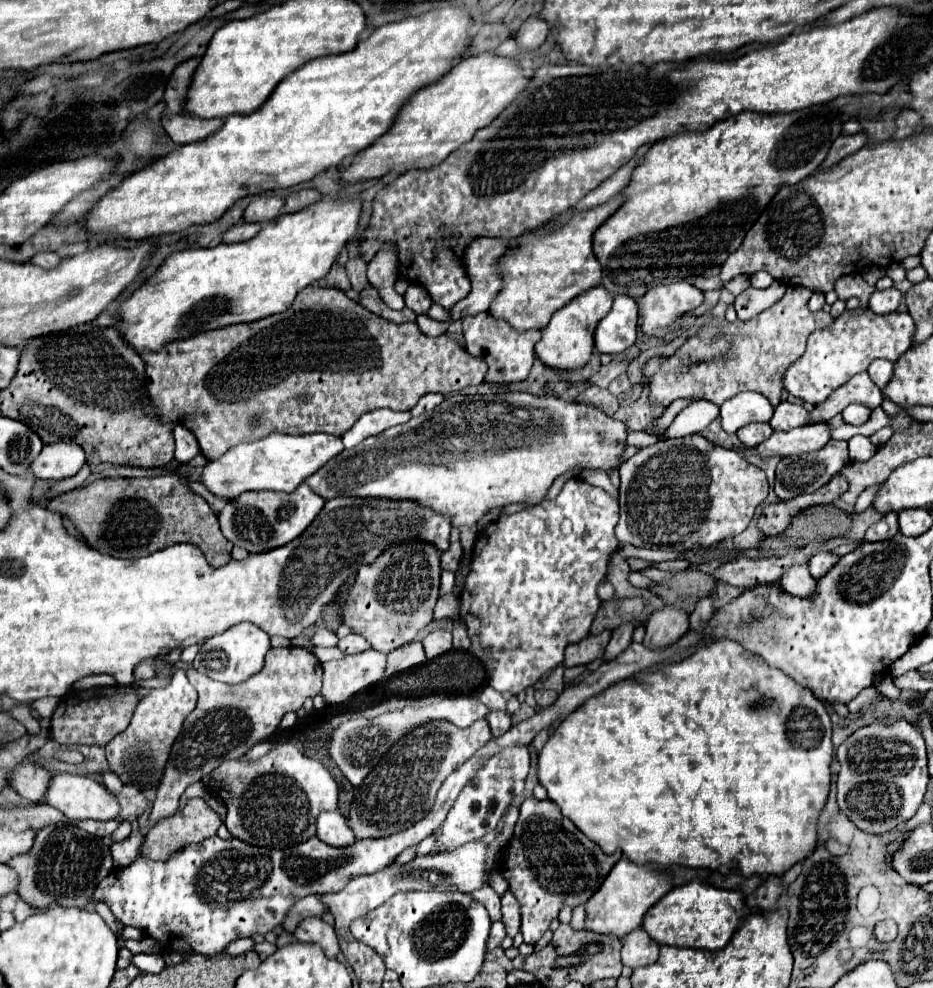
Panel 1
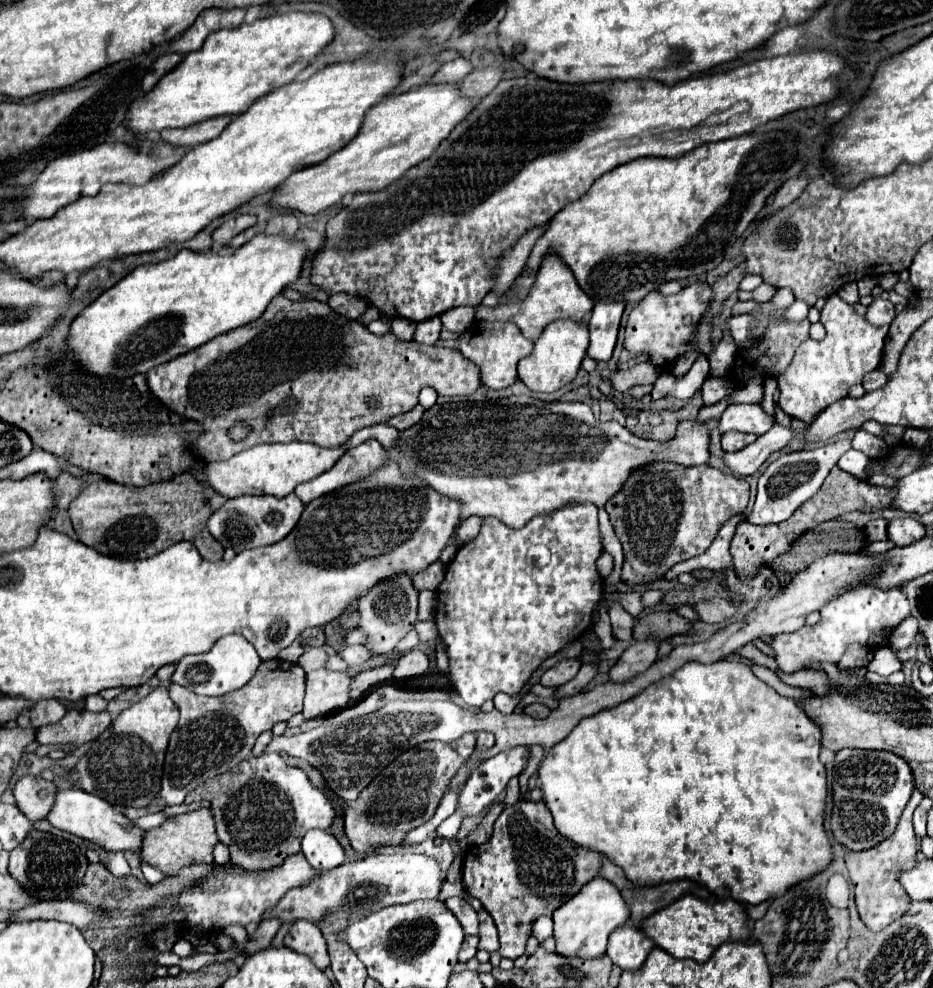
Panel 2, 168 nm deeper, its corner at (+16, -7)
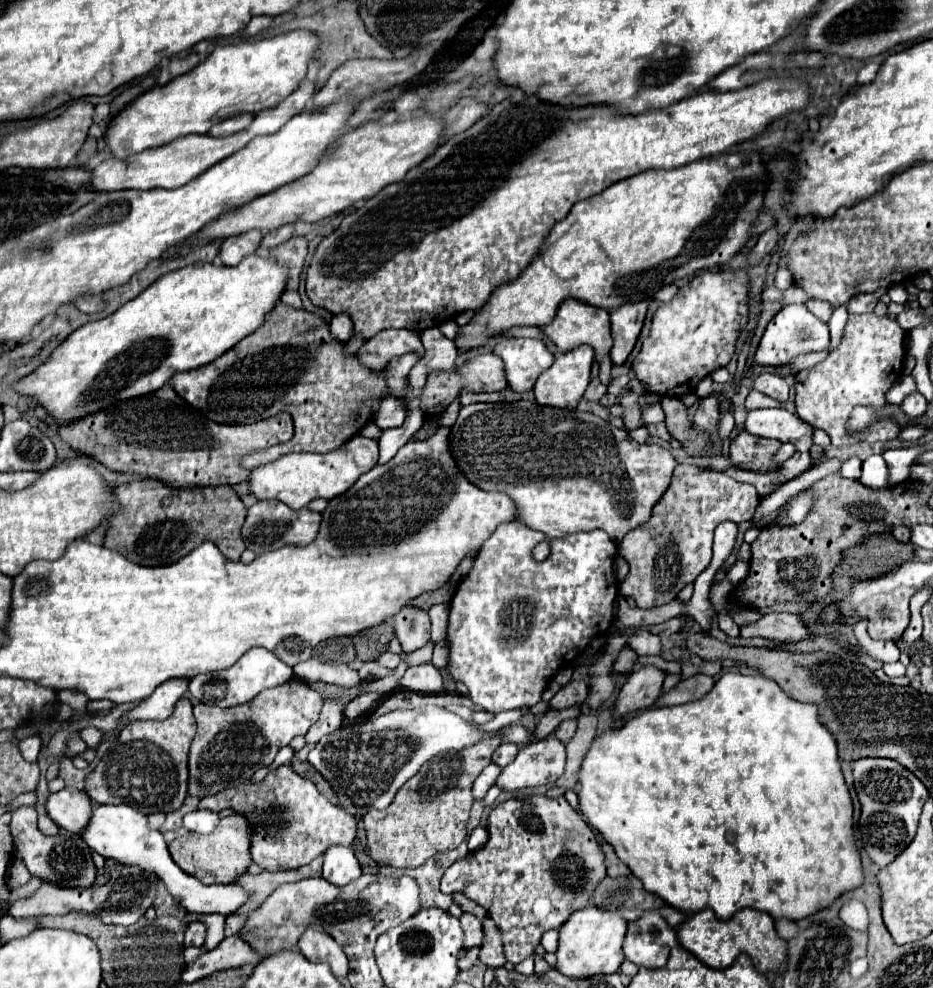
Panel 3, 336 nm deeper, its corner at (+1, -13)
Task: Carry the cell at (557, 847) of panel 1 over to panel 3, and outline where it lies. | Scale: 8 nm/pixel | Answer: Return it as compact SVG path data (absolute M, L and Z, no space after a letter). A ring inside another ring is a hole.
M527 796L525 800L505 800L497 804L487 818L489 840L483 848L469 852L465 858L449 866L441 878L441 892L455 894L461 892L489 912L489 918L499 926L505 958L513 964L519 964L527 956L533 956L535 946L539 944L543 932L559 930L565 920L585 906L589 906L591 892L599 884L605 872L605 858L595 840L593 828L583 820L569 802L547 796Z

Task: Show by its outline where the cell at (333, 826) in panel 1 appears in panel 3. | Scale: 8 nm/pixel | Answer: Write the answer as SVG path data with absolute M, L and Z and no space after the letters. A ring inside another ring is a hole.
M331 846L323 862L323 878L335 886L345 886L361 876L361 866L351 848Z

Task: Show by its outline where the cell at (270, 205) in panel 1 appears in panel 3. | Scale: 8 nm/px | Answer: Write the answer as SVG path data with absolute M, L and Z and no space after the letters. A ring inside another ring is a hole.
M251 230L243 232L231 238L225 238L219 250L219 260L223 266L237 266L245 256L253 254L263 238L261 230Z

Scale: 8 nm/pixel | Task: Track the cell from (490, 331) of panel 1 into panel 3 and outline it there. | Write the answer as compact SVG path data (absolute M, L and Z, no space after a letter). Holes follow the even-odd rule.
M499 338L493 354L503 358L507 382L515 392L531 390L539 374L555 360L547 346L535 338Z

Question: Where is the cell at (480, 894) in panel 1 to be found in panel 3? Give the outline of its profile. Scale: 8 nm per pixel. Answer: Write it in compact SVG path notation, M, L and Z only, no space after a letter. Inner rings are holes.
M463 914L461 916L461 928L465 932L463 948L473 948L473 946L479 946L479 942L483 942L483 926L475 916Z

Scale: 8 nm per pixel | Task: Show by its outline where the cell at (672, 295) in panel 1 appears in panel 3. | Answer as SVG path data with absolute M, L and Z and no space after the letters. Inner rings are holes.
M747 270L735 272L703 272L695 276L687 286L675 294L671 302L665 302L657 308L651 324L651 334L643 342L641 352L633 360L635 376L639 378L647 394L659 396L683 396L693 394L699 380L709 376L713 370L723 368L731 362L735 354L735 342L745 330L749 320L749 274Z

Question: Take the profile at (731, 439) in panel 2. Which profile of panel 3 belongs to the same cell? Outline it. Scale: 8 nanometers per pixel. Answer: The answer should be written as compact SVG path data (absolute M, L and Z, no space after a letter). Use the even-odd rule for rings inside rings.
M743 430L731 442L729 456L731 456L735 468L767 474L767 472L777 470L777 466L773 464L773 456L777 454L779 448L781 448L779 440L757 438L757 436L749 434L747 430Z

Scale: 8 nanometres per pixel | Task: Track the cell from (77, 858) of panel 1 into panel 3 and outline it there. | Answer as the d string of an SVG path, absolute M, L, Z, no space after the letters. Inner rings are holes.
M31 806L13 808L11 816L13 816L11 830L13 830L13 838L15 838L17 856L25 862L27 870L33 876L43 878L49 884L67 886L67 888L95 884L95 864L91 860L91 848L83 842L83 838L79 834L69 834L69 832L59 832L55 836L41 834L37 830L37 812Z

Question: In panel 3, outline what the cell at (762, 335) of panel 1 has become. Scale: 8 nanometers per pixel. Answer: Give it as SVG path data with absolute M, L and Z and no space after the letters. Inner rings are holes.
M811 299L811 302L807 302L807 308L817 317L831 317L834 310L829 302L815 299Z

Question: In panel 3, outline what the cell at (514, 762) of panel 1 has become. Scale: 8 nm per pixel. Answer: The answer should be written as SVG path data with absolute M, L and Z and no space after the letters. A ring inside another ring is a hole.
M555 734L523 746L517 758L503 768L497 784L503 792L553 784L565 770L565 746Z

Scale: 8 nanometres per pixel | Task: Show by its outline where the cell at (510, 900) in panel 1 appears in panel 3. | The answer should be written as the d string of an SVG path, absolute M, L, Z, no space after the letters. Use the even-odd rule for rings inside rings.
M491 918L483 920L483 932L485 932L485 938L483 938L481 948L479 948L479 960L491 968L503 966L507 960L505 960L501 938L499 938L499 928L493 926Z

